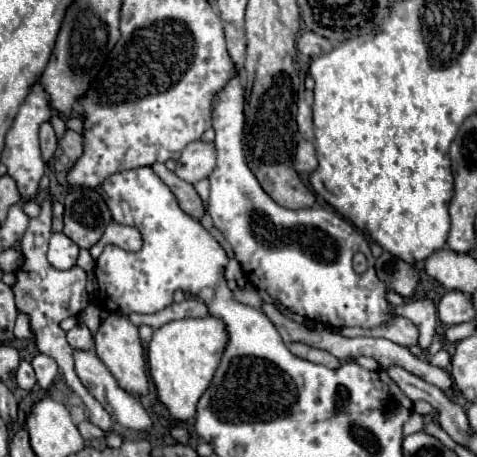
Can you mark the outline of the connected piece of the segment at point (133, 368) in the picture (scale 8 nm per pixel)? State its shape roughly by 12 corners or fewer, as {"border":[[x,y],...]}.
{"border":[[111,313],[95,351],[121,389],[147,395],[137,327]]}

